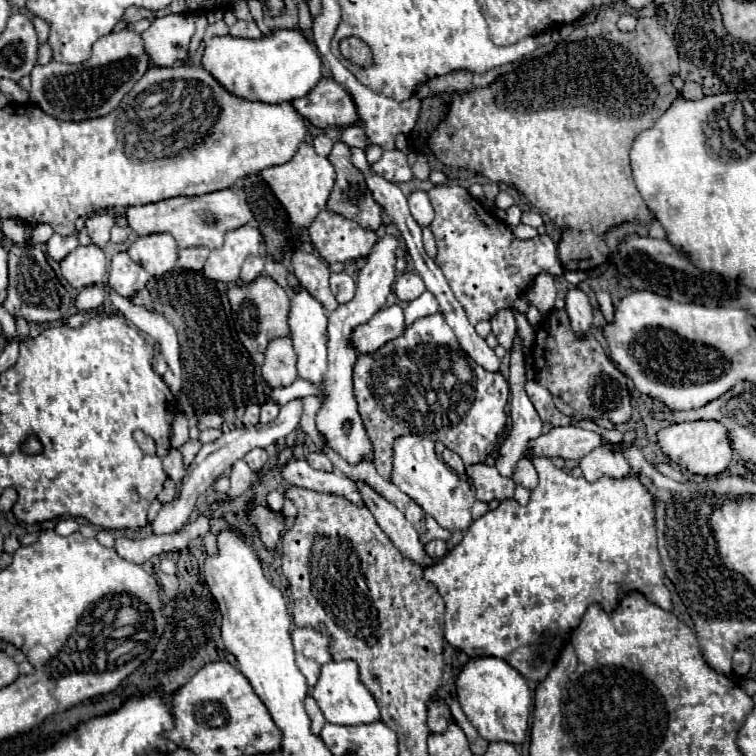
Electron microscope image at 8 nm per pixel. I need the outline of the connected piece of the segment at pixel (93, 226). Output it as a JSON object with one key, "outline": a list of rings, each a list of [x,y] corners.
{"outline":[[[94,216],[86,220],[88,236],[92,238],[92,244],[98,248],[104,248],[104,244],[110,240],[110,228],[114,226],[112,216]]]}

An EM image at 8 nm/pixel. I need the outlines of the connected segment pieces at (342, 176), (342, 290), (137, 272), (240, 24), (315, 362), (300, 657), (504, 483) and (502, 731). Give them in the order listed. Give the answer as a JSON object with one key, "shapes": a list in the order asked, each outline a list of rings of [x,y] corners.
{"shapes":[[[[336,142],[328,160],[336,170],[336,184],[328,198],[328,208],[346,218],[354,218],[360,226],[378,230],[382,224],[382,206],[372,198],[362,174],[350,162],[350,148]]],[[[340,272],[340,274],[330,276],[330,288],[332,288],[332,294],[336,296],[336,300],[340,304],[346,304],[346,302],[350,302],[350,298],[354,298],[356,282],[346,272]]],[[[118,252],[112,256],[110,264],[110,276],[108,276],[108,286],[124,296],[124,298],[134,298],[138,290],[142,290],[148,282],[148,272],[130,260],[128,252]]],[[[238,20],[238,22],[230,28],[230,36],[240,36],[240,38],[260,38],[262,32],[258,30],[258,26],[256,26],[254,22]]],[[[302,286],[292,292],[290,306],[290,338],[294,342],[294,350],[298,354],[298,376],[310,382],[322,382],[326,374],[326,354],[328,354],[328,314],[324,306]]],[[[296,628],[292,630],[292,642],[300,672],[306,676],[308,686],[314,686],[320,676],[320,666],[332,660],[330,636],[312,628]]],[[[474,464],[466,468],[466,476],[470,476],[474,488],[476,488],[476,500],[480,502],[492,502],[492,500],[506,500],[514,496],[514,480],[502,478],[494,466],[486,464]]],[[[472,658],[458,674],[456,692],[466,718],[486,742],[526,742],[532,694],[526,680],[508,662],[500,658]]]]}

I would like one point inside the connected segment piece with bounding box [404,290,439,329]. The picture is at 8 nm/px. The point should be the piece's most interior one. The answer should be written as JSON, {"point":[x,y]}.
{"point":[426,304]}

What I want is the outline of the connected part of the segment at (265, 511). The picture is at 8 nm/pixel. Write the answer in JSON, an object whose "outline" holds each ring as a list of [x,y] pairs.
{"outline":[[[254,504],[252,512],[248,516],[256,524],[264,546],[266,548],[276,546],[278,540],[280,540],[280,532],[284,530],[284,516],[278,514],[278,512],[272,512],[270,508],[258,506],[258,504]]]}

